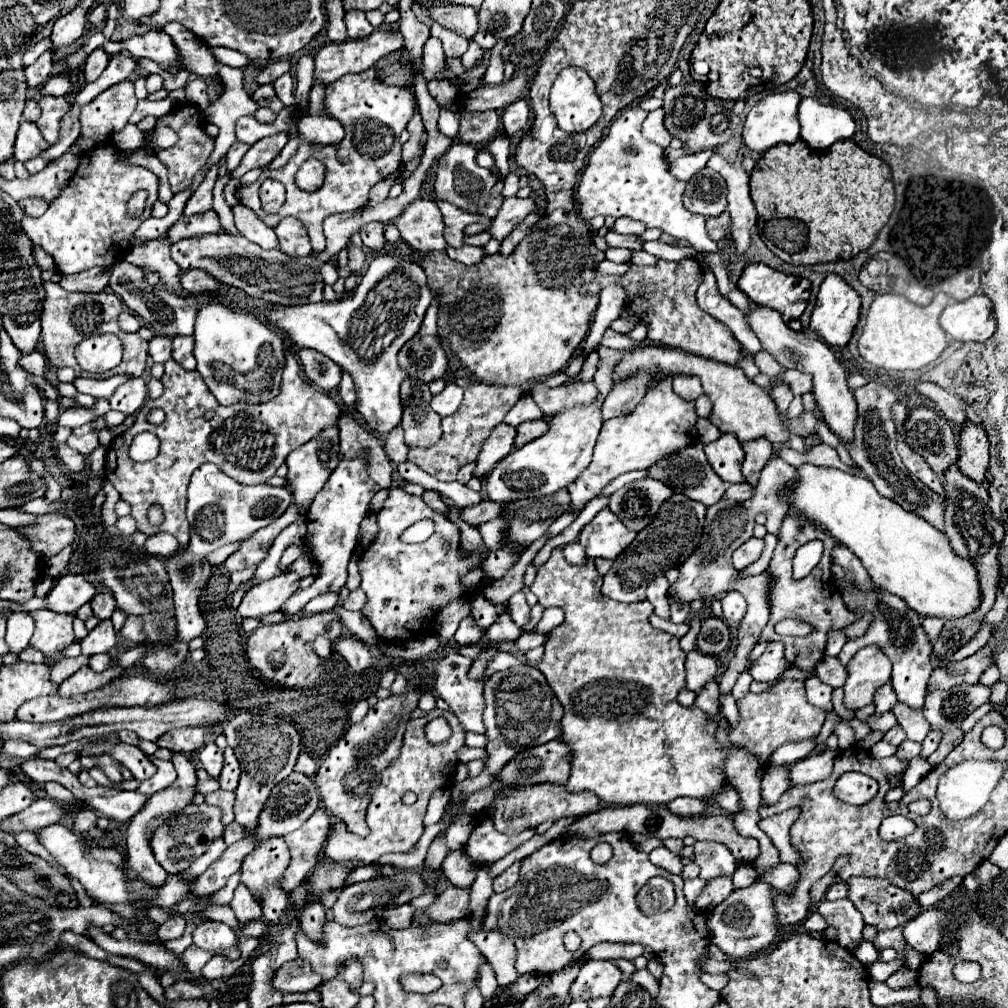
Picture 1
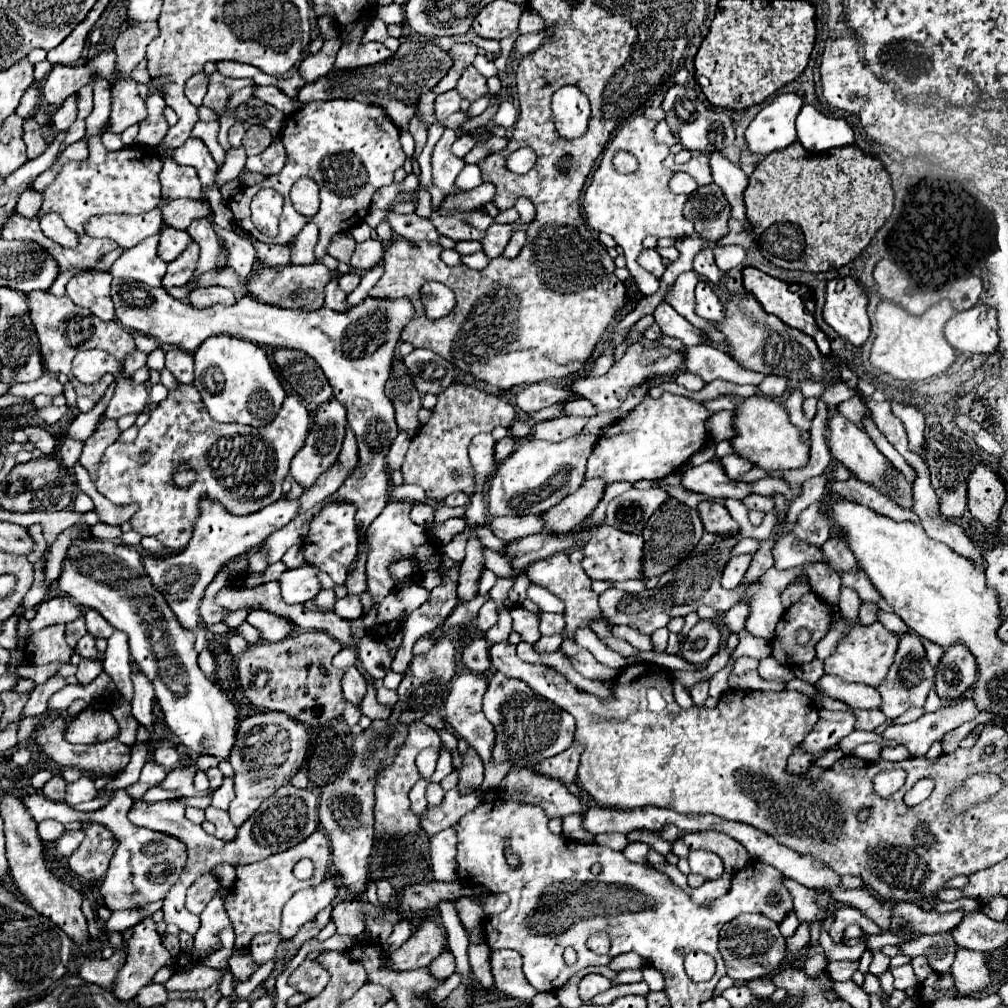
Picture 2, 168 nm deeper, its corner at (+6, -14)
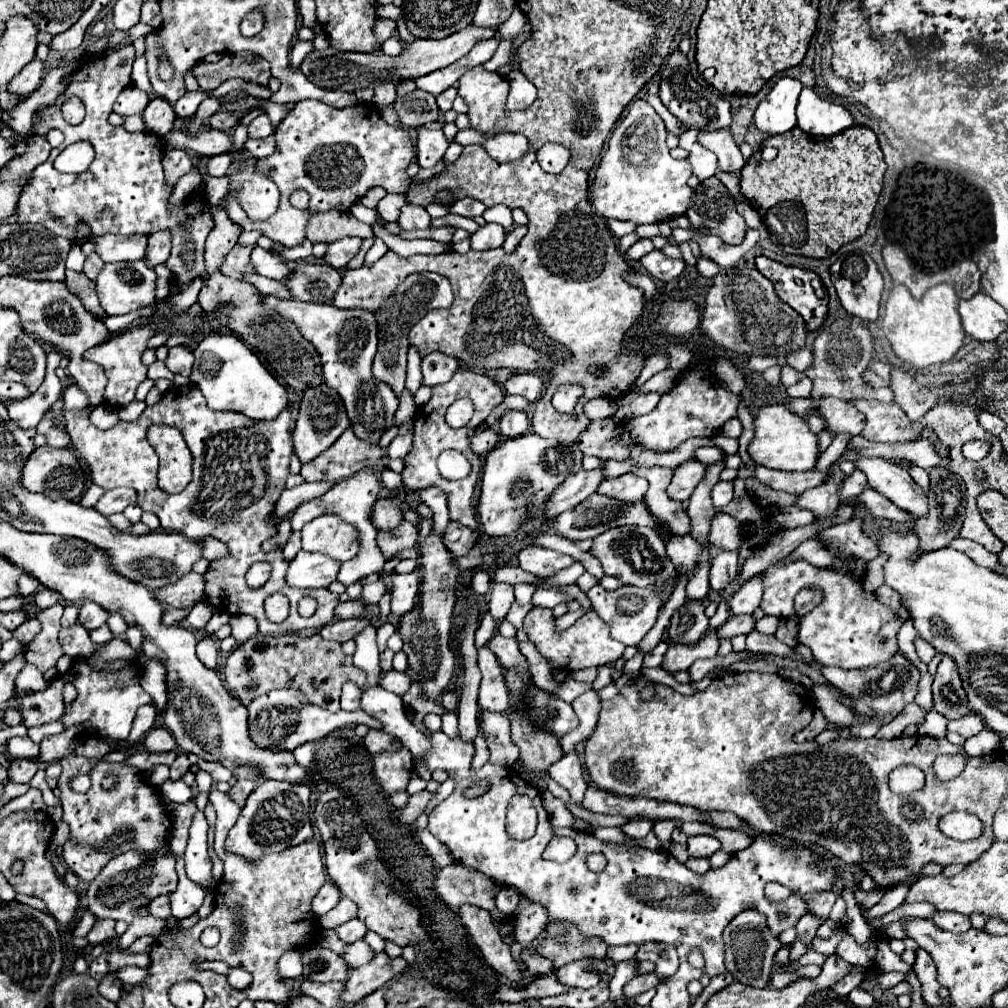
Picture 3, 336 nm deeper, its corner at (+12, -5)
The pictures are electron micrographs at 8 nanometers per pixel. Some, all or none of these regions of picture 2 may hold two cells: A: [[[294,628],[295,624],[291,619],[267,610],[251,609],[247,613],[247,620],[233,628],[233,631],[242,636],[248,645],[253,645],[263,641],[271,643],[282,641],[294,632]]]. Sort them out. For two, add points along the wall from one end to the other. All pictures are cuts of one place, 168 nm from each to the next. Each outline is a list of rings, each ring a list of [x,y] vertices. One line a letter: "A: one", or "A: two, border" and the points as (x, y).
A: two, border (245, 621), (257, 631), (262, 641)

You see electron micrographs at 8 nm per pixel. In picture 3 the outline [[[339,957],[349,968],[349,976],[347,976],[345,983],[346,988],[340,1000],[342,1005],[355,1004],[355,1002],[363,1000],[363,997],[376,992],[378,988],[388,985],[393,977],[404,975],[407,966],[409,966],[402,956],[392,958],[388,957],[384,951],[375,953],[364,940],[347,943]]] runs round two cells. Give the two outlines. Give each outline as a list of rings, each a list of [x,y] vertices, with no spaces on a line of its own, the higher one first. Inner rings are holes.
[[[359,940],[354,941],[354,943],[347,943],[339,957],[341,957],[349,970],[353,970],[368,964],[374,958],[374,955],[375,952],[366,941]]]
[[[386,952],[375,953],[368,964],[349,970],[345,990],[341,995],[342,1005],[355,1004],[378,988],[388,985],[393,977],[404,975],[409,964],[402,956],[388,957]]]

